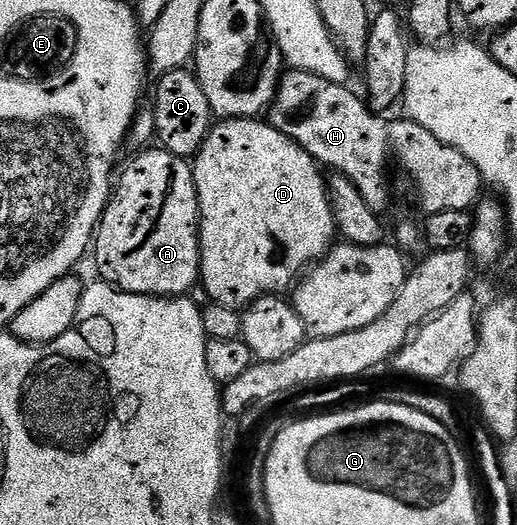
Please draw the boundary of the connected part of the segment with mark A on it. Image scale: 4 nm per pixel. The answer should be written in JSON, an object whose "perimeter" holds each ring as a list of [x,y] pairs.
{"perimeter":[[[151,146],[135,154],[127,164],[123,173],[118,173],[113,184],[113,195],[107,201],[103,216],[93,237],[93,256],[95,252],[95,268],[99,271],[98,279],[120,288],[123,292],[132,292],[138,296],[165,296],[168,298],[183,298],[191,289],[200,283],[199,278],[199,199],[195,189],[195,174],[192,165],[184,157],[167,152],[161,146]]]}

